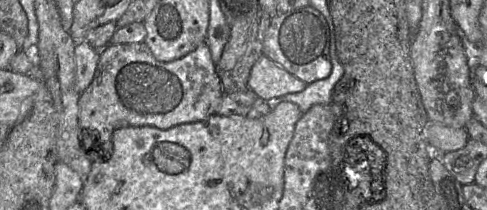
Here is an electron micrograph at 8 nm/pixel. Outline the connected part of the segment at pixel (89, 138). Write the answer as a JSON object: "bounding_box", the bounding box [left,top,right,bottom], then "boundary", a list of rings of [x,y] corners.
{"bounding_box":[79,42,223,163],"boundary":[[[145,42],[108,44],[100,50],[91,84],[79,96],[80,145],[92,163],[106,161],[113,153],[112,134],[115,130],[141,126],[169,129],[180,124],[206,120],[216,114],[223,94],[220,72],[211,58],[206,42],[185,56],[169,62],[157,60]]]}

